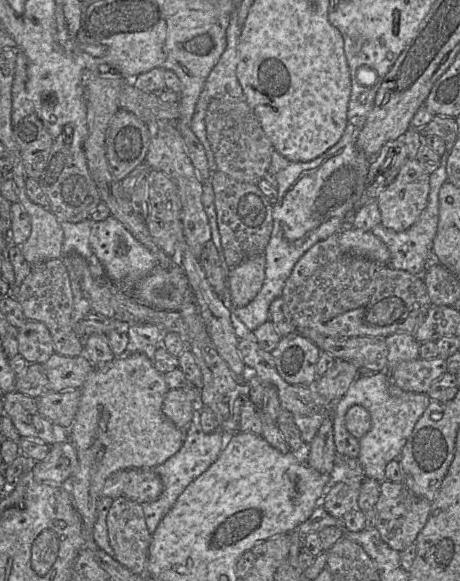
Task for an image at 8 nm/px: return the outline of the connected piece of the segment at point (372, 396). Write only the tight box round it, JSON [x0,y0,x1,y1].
[334,370,430,483]

